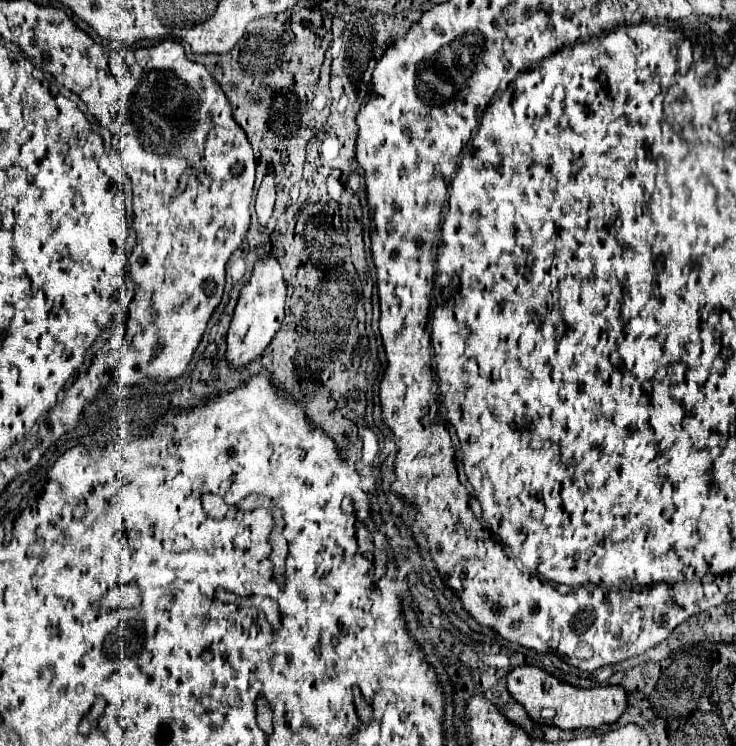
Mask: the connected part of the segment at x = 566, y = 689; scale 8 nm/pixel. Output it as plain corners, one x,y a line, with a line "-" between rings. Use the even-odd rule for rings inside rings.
517,666
507,676
507,688
517,702
527,710
527,714
541,724
557,726
561,730
577,730
577,728
599,728
605,724
615,724
623,712
627,710
627,692
623,686
603,686
603,688
577,688
557,680
555,676
539,670
537,666
-
541,710
555,710
555,718
547,720
541,716

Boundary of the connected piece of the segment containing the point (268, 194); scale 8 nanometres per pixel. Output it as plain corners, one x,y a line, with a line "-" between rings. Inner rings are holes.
269,172
263,178
263,182
259,186
259,192
257,192
257,200
255,200
255,214
257,214
259,226
265,226
267,220
271,218
275,196
277,196
277,192
275,192
275,176
273,176
273,172

